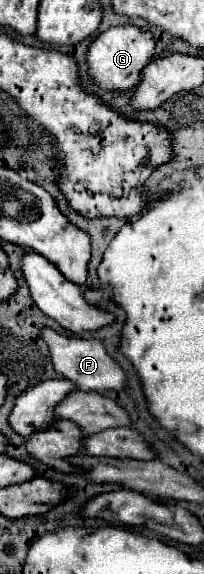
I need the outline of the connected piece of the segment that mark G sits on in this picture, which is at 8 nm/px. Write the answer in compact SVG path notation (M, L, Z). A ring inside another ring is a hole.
M131 24L113 26L97 36L97 40L89 46L87 52L87 64L89 72L97 86L105 90L131 90L141 82L143 68L153 60L155 56L155 38L149 30L141 30Z

